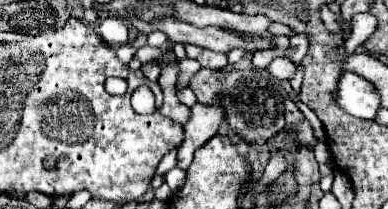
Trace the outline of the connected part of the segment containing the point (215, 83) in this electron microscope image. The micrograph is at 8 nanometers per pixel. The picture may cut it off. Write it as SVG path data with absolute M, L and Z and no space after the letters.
M201 69L189 85L197 101L203 105L219 105L225 109L225 119L229 121L231 129L245 139L253 149L261 149L275 133L285 127L283 115L283 99L289 97L289 83L279 81L269 75L267 69L245 69L245 71L213 71Z

